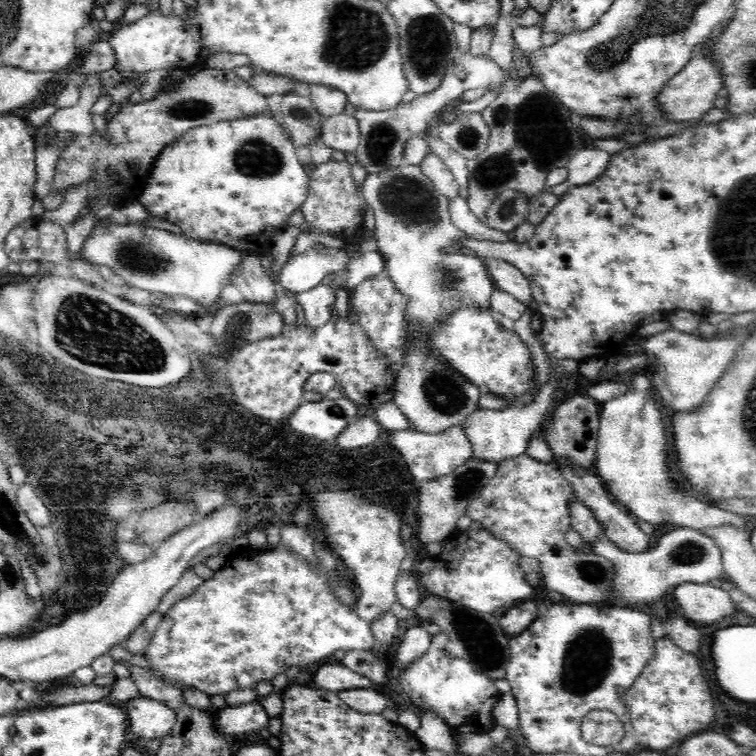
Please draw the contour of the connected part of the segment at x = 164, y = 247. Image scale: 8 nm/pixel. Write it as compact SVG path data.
M142 222L132 223L128 226L118 225L118 223L95 225L95 229L84 242L81 252L81 256L86 262L99 267L108 266L114 271L114 275L117 275L125 284L148 290L150 293L160 291L170 296L192 297L200 305L211 310L216 309L216 304L221 299L223 286L231 282L234 270L242 264L241 254L242 251L224 244L194 240L186 237L182 232L175 234L168 230L148 227Z

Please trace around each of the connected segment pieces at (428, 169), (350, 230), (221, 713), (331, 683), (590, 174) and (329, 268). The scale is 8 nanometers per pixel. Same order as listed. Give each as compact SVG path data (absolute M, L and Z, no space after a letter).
M429 153L419 165L422 173L428 177L437 192L449 200L459 197L459 184L448 166L437 155Z
M335 156L324 164L316 166L316 174L309 178L309 196L304 202L302 212L312 227L328 233L336 233L344 240L353 239L363 226L363 211L366 208L363 191L357 188L352 177L352 167L343 156Z
M258 700L239 705L226 705L216 713L217 731L223 735L238 736L260 731L268 726L269 716Z
M329 662L317 668L312 680L317 689L332 693L351 689L376 688L377 686L370 678L357 674L343 664L334 665Z
M580 148L567 165L571 185L590 184L606 171L610 163L610 154L604 150Z
M346 244L342 247L326 247L322 252L308 249L301 255L294 253L284 264L279 282L292 293L300 294L328 281L333 273L345 270L353 258L346 251Z

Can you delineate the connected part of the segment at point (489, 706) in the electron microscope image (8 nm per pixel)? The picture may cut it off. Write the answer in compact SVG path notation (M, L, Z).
M443 631L431 636L430 649L422 658L404 670L393 670L393 684L399 691L408 694L408 698L422 712L436 711L448 725L452 738L470 733L487 734L488 729L496 723L493 710L500 696L496 682L479 673L469 660L450 655L447 652L449 642L448 634Z

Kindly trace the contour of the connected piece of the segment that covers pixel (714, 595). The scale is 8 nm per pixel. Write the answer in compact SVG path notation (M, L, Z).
M686 582L674 588L674 596L684 614L694 622L714 624L738 612L738 604L728 591L708 583Z

